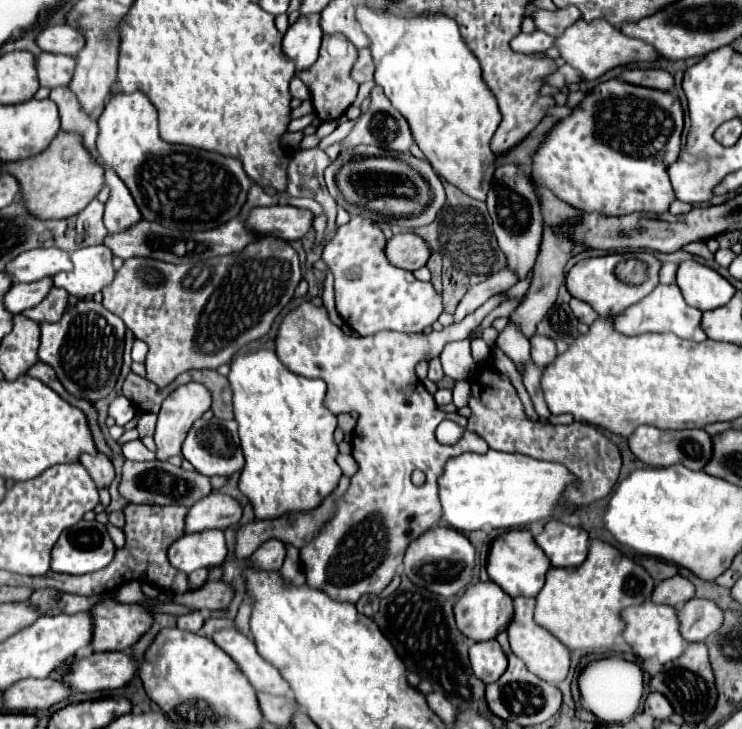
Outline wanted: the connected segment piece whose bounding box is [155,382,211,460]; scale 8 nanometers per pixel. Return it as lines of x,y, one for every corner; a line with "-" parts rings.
189,382
173,390
159,412
155,444
157,460
167,460
173,454
181,454
181,444
197,418
211,408
211,392
199,384

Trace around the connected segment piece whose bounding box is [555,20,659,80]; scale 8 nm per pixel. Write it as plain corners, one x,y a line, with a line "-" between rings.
577,20
575,26
569,26
563,32
563,36
555,38
555,46
559,48
561,58
569,66
579,70
585,80
595,80
603,76
607,70
617,66
625,66
631,62
655,62
659,58
657,50
651,44
625,36
617,26
609,24
607,20
593,20
593,22

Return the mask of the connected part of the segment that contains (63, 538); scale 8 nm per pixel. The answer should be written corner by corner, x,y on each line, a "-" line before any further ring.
79,520
71,528
63,530
59,540
55,542
53,552
51,552
51,570
63,572
63,574
75,574
75,576
89,574
89,572
105,568
113,560
113,556
115,556
115,544
109,536
105,524
101,524
97,520
93,520
93,522

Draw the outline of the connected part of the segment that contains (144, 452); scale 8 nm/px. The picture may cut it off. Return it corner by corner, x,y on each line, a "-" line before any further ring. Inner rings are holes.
140,439
125,442
123,444
123,454
125,454
127,460
135,460
135,462
155,460
155,452
149,452

